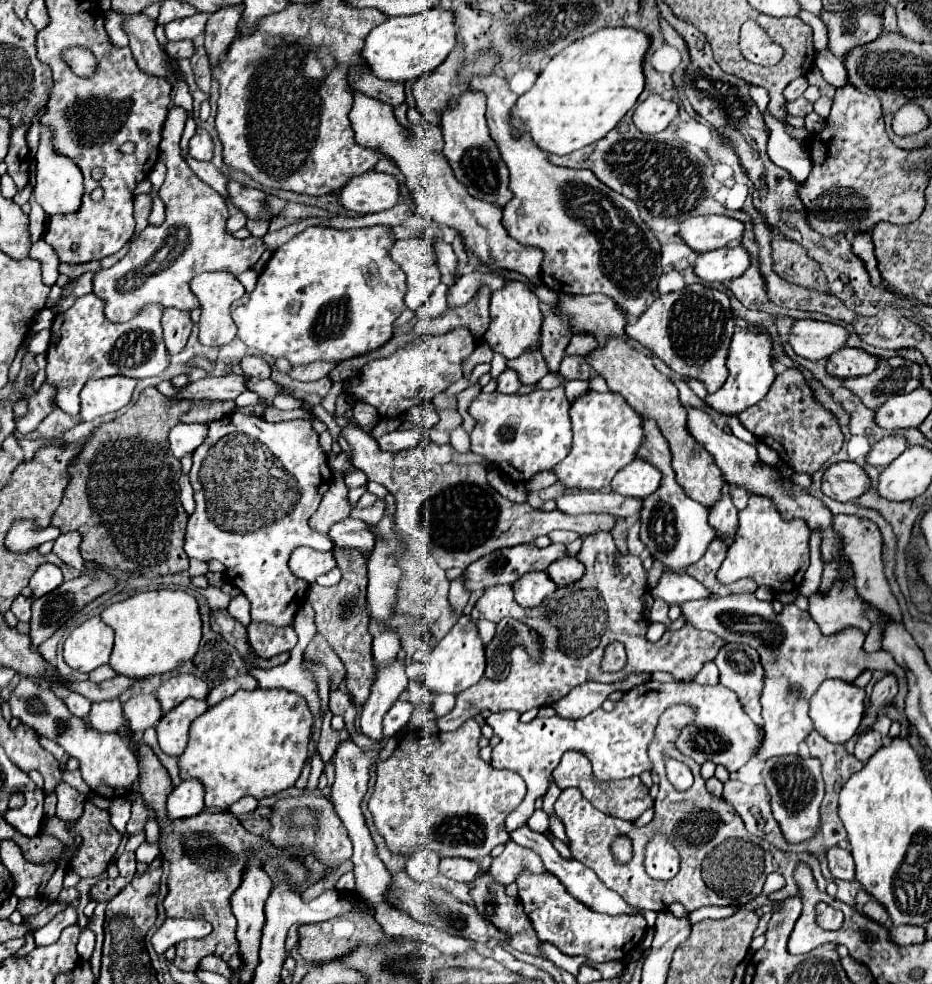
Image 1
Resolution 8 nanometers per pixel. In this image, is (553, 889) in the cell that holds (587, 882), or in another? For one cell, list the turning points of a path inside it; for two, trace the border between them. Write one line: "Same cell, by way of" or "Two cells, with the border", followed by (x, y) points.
Two cells, with the border (546, 872), (550, 872), (560, 879), (566, 886), (568, 893), (572, 894), (572, 897), (593, 909)

